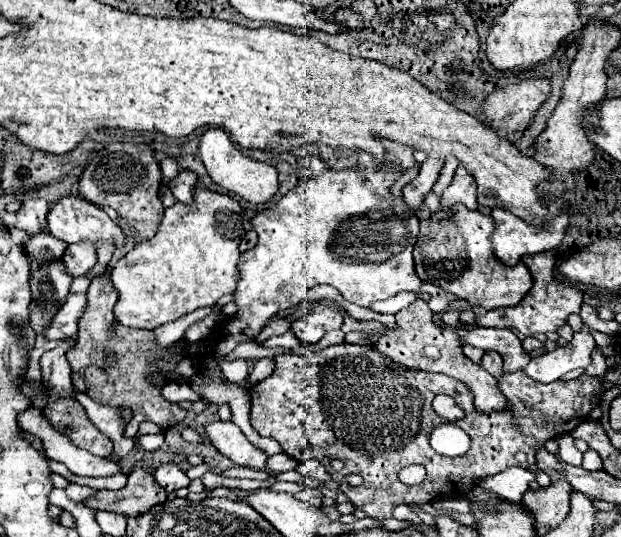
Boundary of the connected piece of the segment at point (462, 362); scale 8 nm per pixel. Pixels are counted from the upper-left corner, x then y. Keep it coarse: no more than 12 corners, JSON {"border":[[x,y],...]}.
{"border":[[427,302],[397,312],[399,330],[369,334],[405,368],[461,380],[485,414],[509,400],[497,378],[433,322]]}

